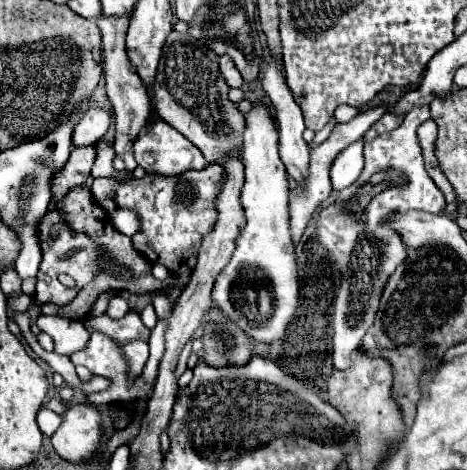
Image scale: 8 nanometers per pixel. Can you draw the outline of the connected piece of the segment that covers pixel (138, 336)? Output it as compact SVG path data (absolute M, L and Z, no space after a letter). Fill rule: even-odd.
M128 312L122 320L112 320L108 314L92 316L84 322L90 332L102 332L118 342L132 342L132 340L148 340L150 330L142 324L136 312Z

